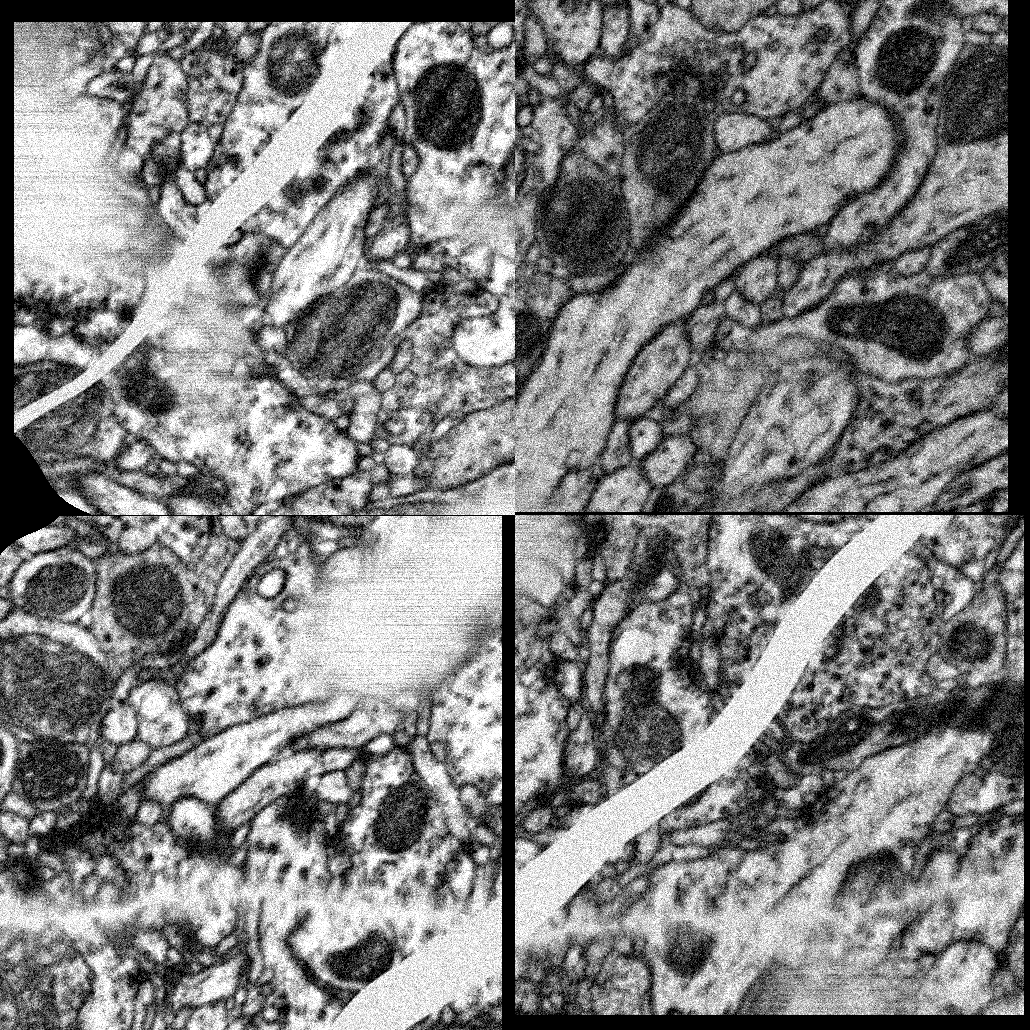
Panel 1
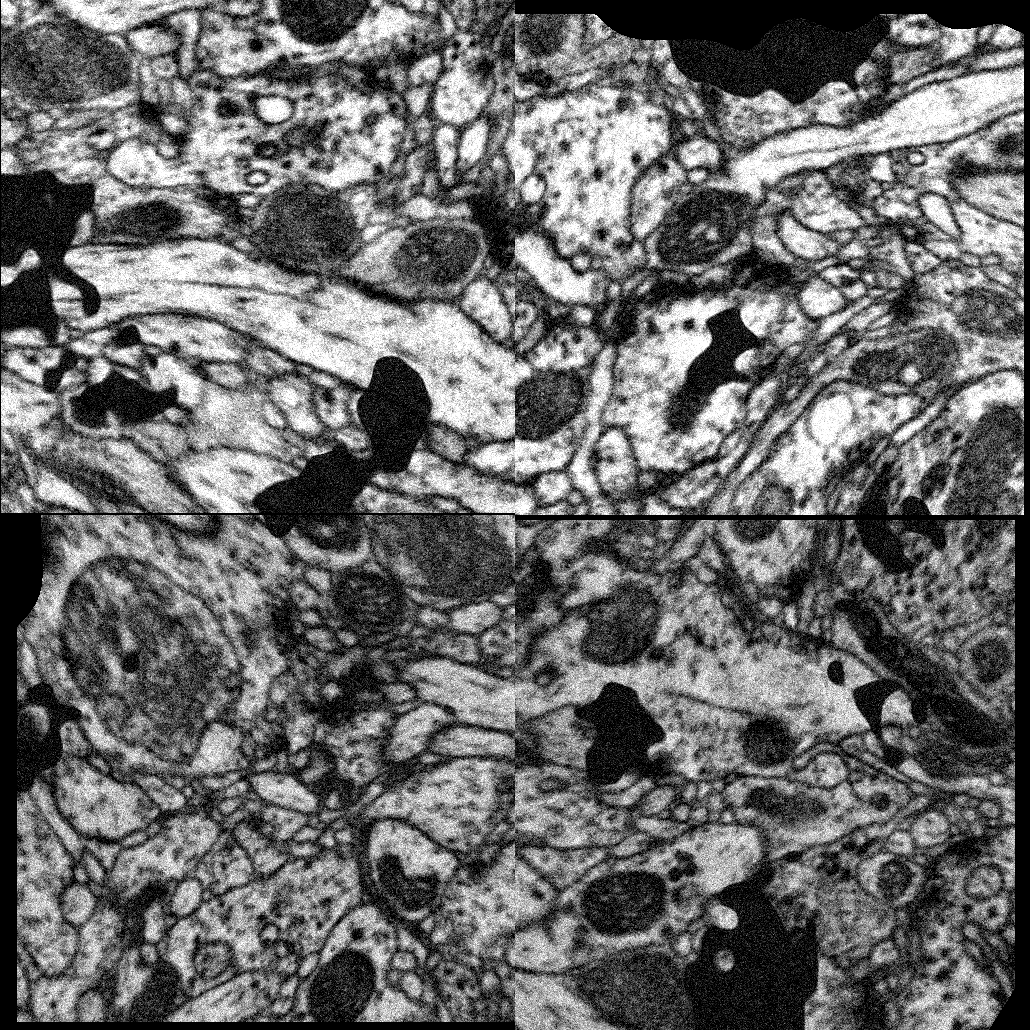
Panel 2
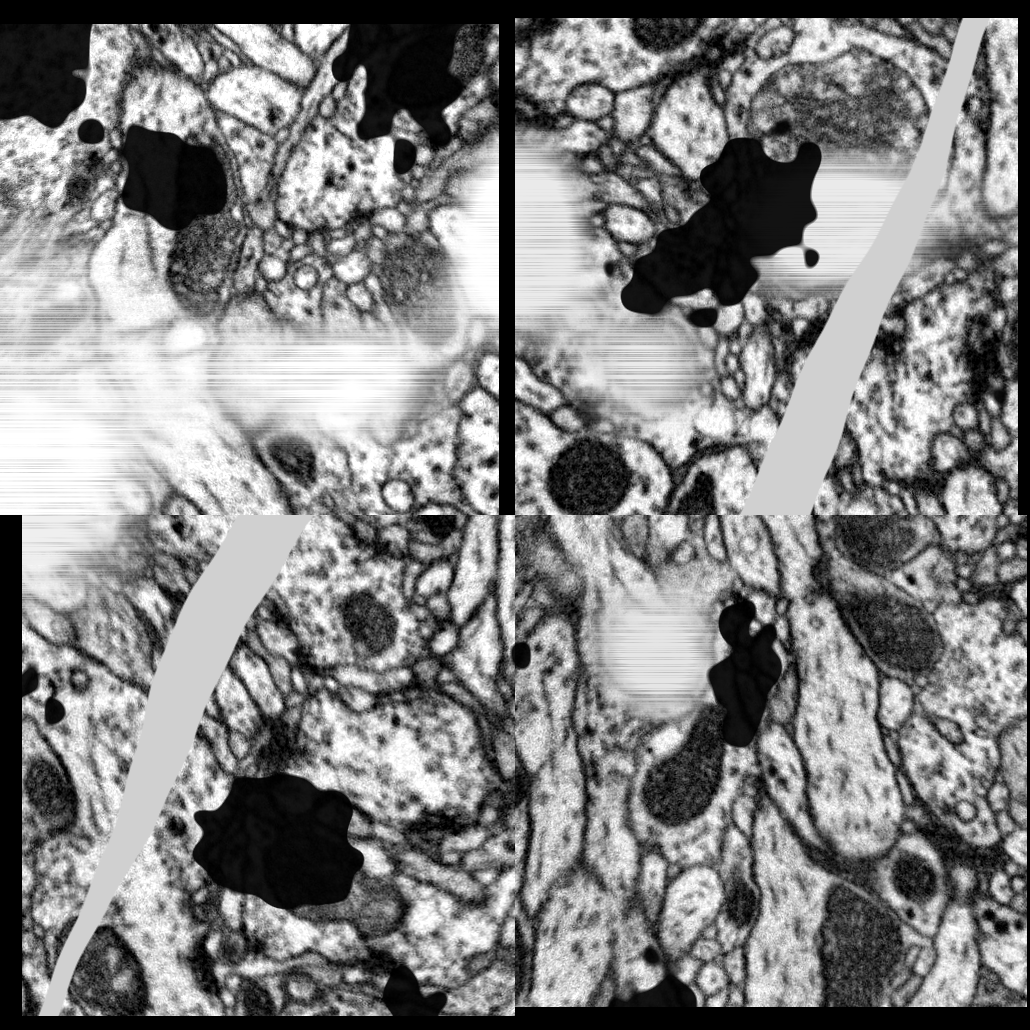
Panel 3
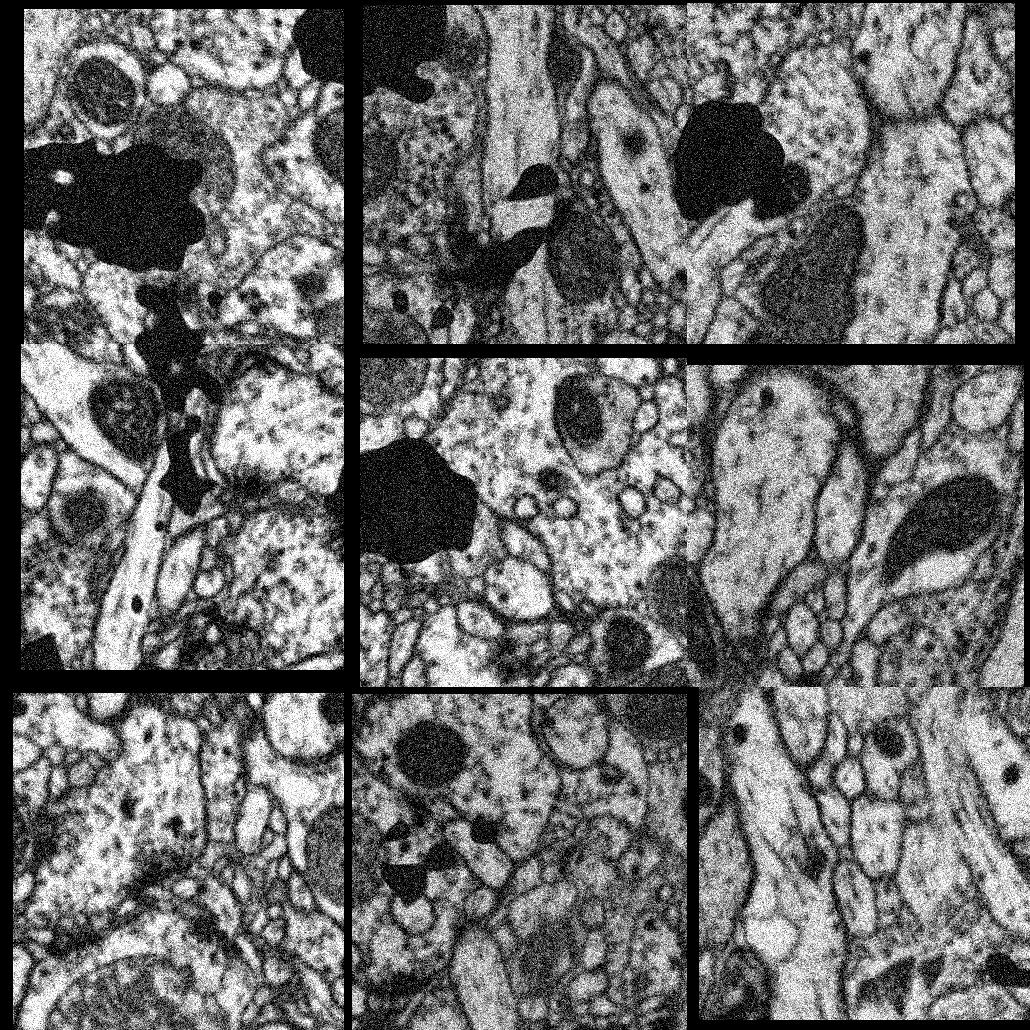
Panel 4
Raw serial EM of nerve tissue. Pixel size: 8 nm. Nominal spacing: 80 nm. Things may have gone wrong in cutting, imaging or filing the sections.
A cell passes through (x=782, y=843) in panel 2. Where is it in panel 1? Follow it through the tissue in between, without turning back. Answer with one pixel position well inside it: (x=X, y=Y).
(x=984, y=904)

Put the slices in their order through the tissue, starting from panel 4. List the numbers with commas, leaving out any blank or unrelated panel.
4, 3, 1, 2

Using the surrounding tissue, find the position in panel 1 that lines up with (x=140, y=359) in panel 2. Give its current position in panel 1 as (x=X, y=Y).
(x=651, y=430)

